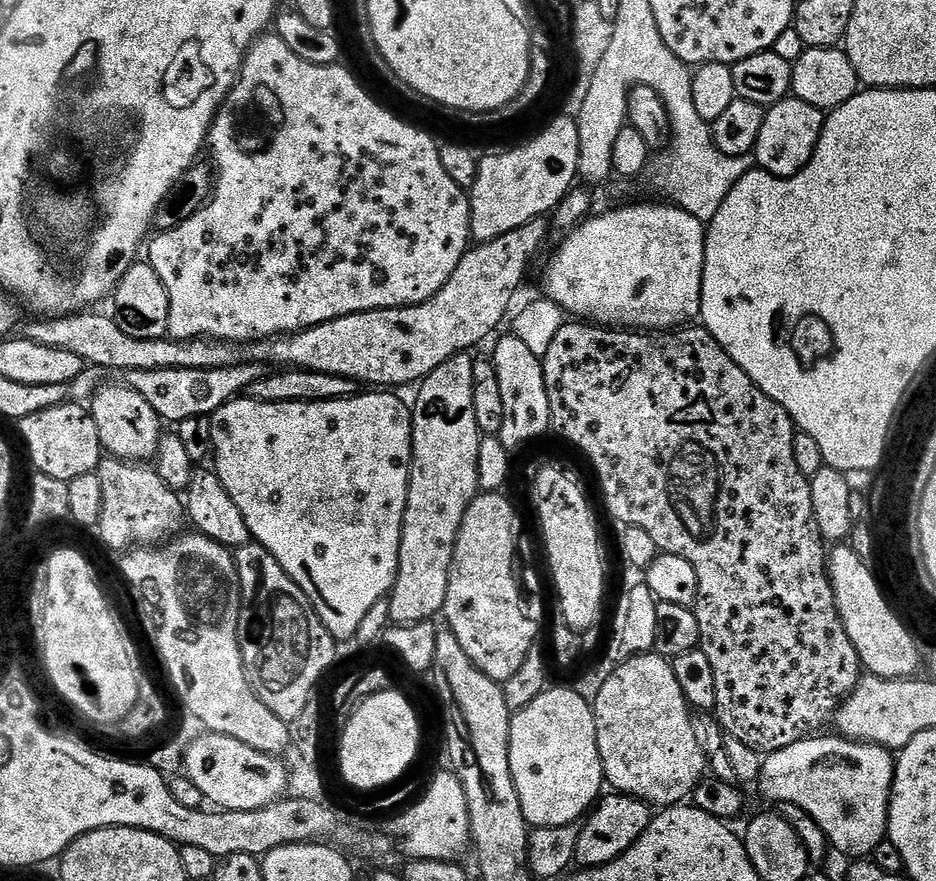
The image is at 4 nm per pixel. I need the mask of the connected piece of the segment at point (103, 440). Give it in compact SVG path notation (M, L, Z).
M108 382L92 397L90 411L94 426L98 426L101 449L109 457L129 462L148 462L155 457L162 435L162 421L154 406L150 406L150 402L142 398L142 394L123 382Z

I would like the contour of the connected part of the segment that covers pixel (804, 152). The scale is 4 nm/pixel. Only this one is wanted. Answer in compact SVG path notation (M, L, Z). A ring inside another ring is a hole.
M795 98L772 105L765 111L762 131L758 133L758 142L754 149L757 165L777 178L798 174L808 165L818 146L825 119L825 113L821 109Z

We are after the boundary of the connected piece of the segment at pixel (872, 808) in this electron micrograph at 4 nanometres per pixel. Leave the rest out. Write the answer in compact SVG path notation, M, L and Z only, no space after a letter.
M824 735L811 736L783 750L767 753L762 760L757 789L773 803L784 801L801 806L822 827L833 849L853 859L869 857L887 837L895 757L880 744Z

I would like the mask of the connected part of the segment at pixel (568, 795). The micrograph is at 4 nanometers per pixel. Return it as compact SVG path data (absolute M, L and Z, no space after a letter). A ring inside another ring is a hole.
M549 686L541 696L534 698L534 702L530 702L530 706L515 713L511 721L508 735L510 774L518 790L518 802L522 802L525 822L532 828L553 828L577 823L599 801L606 784L602 758L598 754L596 714L593 705L578 698L575 687Z

